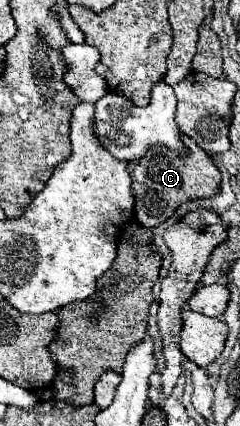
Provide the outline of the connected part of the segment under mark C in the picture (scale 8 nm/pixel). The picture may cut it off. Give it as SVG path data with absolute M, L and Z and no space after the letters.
M181 135L181 141L187 149L187 155L179 155L177 151L165 147L165 145L155 145L153 149L147 151L147 155L143 159L139 159L137 163L141 165L139 169L131 163L131 179L133 179L133 197L135 197L135 219L143 225L143 227L155 227L159 223L163 223L167 217L171 217L175 213L175 209L189 201L189 199L197 199L197 197L209 197L217 191L219 183L221 183L221 173L219 169L213 165L211 157L197 147L197 143L187 137Z

